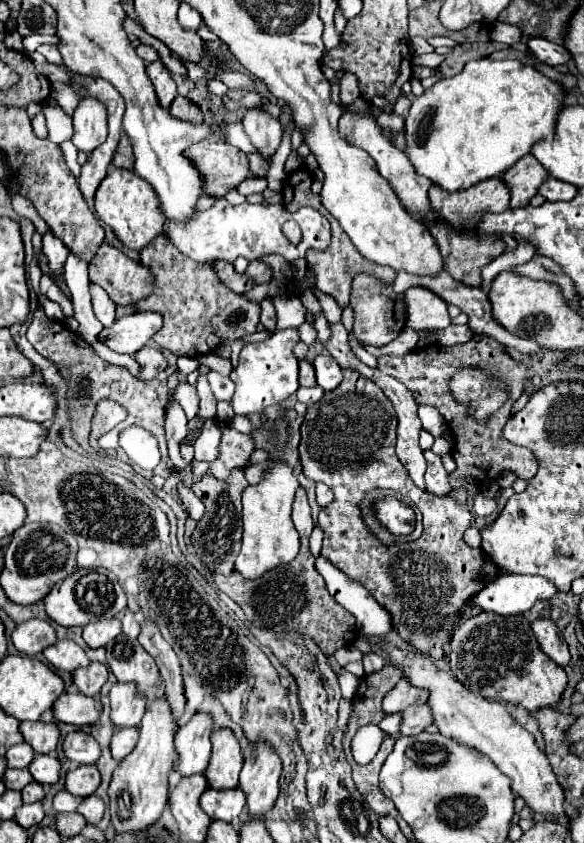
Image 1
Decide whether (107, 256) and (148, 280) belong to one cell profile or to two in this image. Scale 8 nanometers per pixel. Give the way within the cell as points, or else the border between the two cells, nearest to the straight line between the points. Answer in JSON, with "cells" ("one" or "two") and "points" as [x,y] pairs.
{"cells":"one","points":[[129,287]]}

